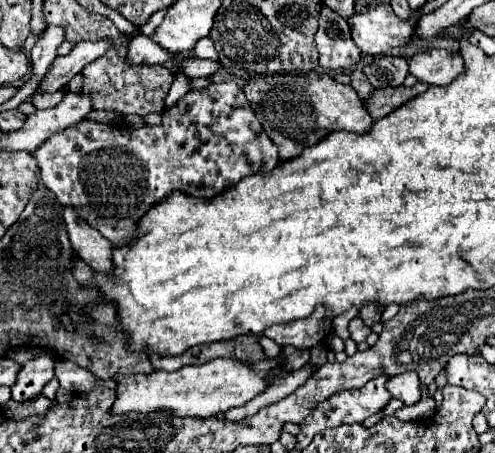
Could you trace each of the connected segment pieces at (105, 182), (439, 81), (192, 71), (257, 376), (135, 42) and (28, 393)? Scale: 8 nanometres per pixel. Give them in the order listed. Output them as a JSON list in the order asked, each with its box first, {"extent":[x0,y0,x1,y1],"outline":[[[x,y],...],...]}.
[{"extent":[32,82,278,244],"outline":[[[212,82],[208,88],[204,90],[190,90],[186,92],[172,108],[164,110],[162,112],[162,124],[160,126],[140,126],[140,128],[130,128],[130,126],[112,126],[112,124],[102,124],[102,122],[96,122],[96,120],[84,120],[84,122],[78,122],[74,126],[68,126],[66,130],[58,132],[58,134],[52,134],[38,150],[32,152],[32,156],[36,158],[38,162],[38,168],[40,168],[40,178],[44,182],[44,186],[48,190],[52,190],[58,198],[58,202],[62,206],[74,206],[78,210],[78,216],[84,218],[90,226],[94,226],[104,238],[108,238],[112,244],[124,244],[128,242],[134,232],[136,232],[136,222],[144,216],[144,212],[156,204],[158,200],[166,198],[172,190],[182,190],[186,194],[192,194],[192,196],[200,196],[200,198],[210,198],[218,192],[222,192],[224,188],[236,184],[238,180],[242,180],[244,176],[248,174],[254,174],[254,172],[270,172],[278,162],[278,148],[276,144],[268,138],[268,134],[264,132],[264,128],[260,126],[256,114],[252,112],[250,104],[246,102],[246,96],[242,92],[242,88],[236,84],[236,82]]]},{"extent":[408,50,462,86],"outline":[[[448,50],[420,52],[408,58],[410,74],[430,86],[448,86],[462,74],[462,56]]]},{"extent":[178,58,222,78],"outline":[[[184,58],[180,62],[178,72],[184,72],[186,78],[200,78],[200,76],[212,76],[222,66],[218,60],[202,60],[202,58]]]},{"extent":[110,358,268,418],"outline":[[[214,358],[206,364],[184,366],[176,372],[154,370],[150,374],[116,374],[116,400],[110,408],[110,414],[126,414],[126,412],[168,412],[172,416],[196,416],[210,418],[218,412],[226,412],[228,408],[242,406],[260,394],[268,384],[264,376],[268,372],[254,372],[246,364],[232,358]]]},{"extent":[126,34,174,66],"outline":[[[144,34],[134,36],[128,44],[126,60],[134,66],[138,66],[138,64],[164,64],[172,58],[174,58],[174,54],[168,54],[164,48],[156,46],[156,42],[152,42]]]},{"extent":[12,354,54,400],"outline":[[[38,354],[26,366],[20,368],[16,384],[12,386],[12,400],[30,400],[38,396],[54,378],[54,358],[48,354]]]}]

